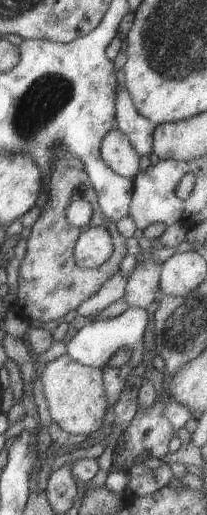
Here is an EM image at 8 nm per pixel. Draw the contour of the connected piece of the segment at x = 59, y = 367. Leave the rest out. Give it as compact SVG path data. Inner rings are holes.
M66 353L44 364L39 373L51 421L71 435L93 435L106 413L106 397L99 368L81 365Z

